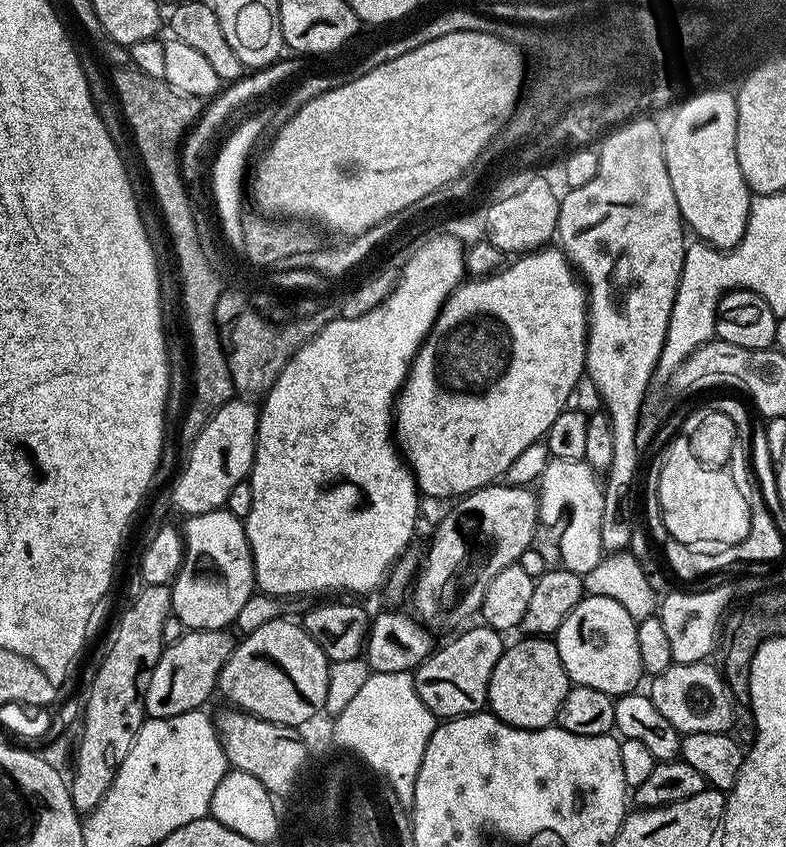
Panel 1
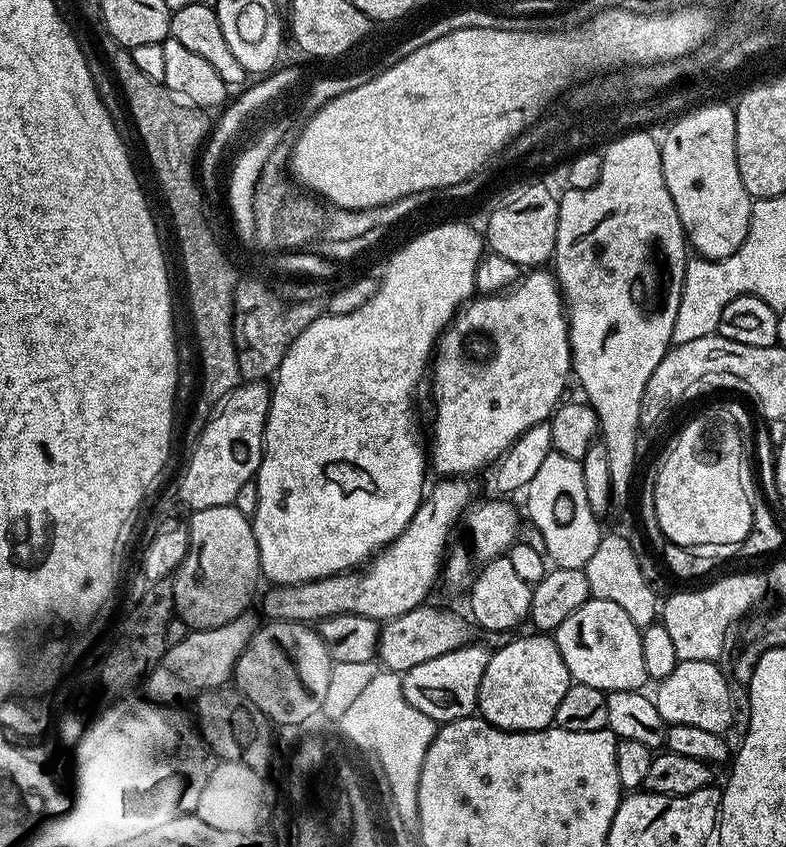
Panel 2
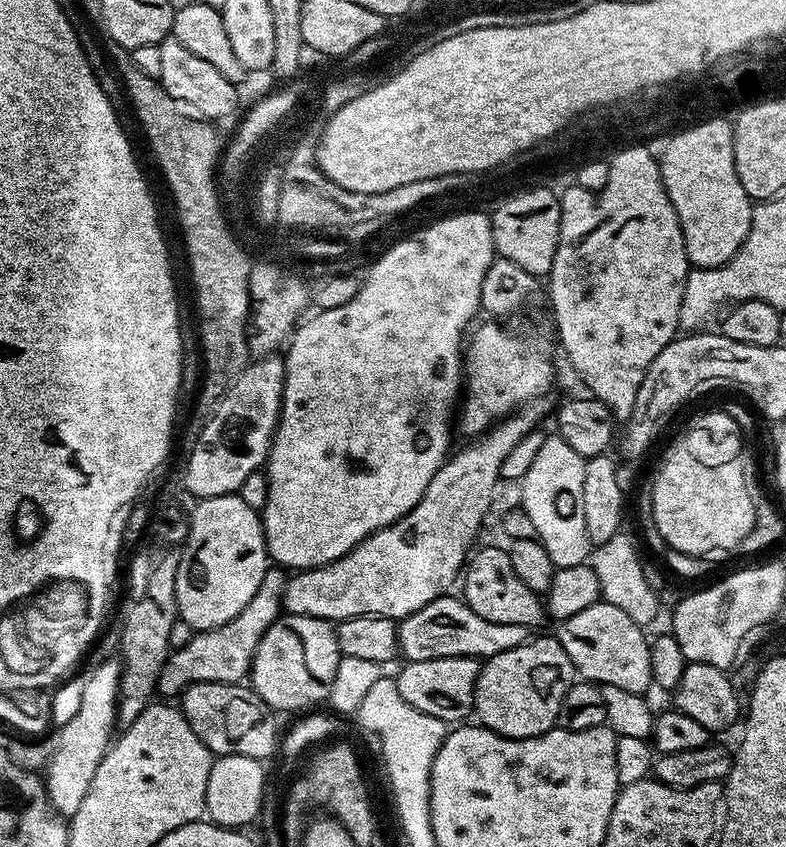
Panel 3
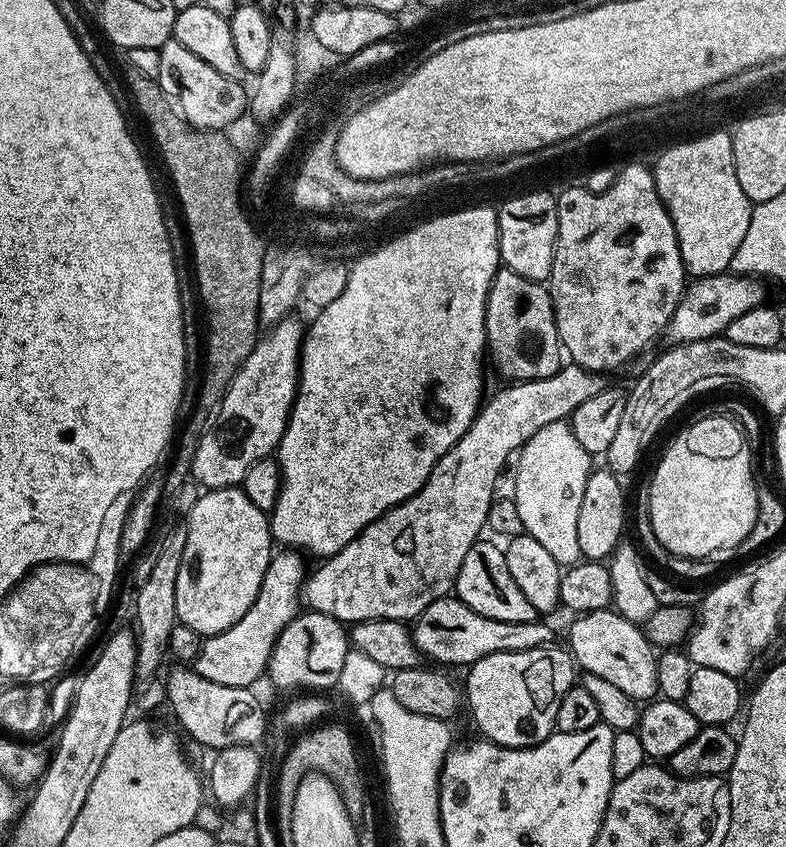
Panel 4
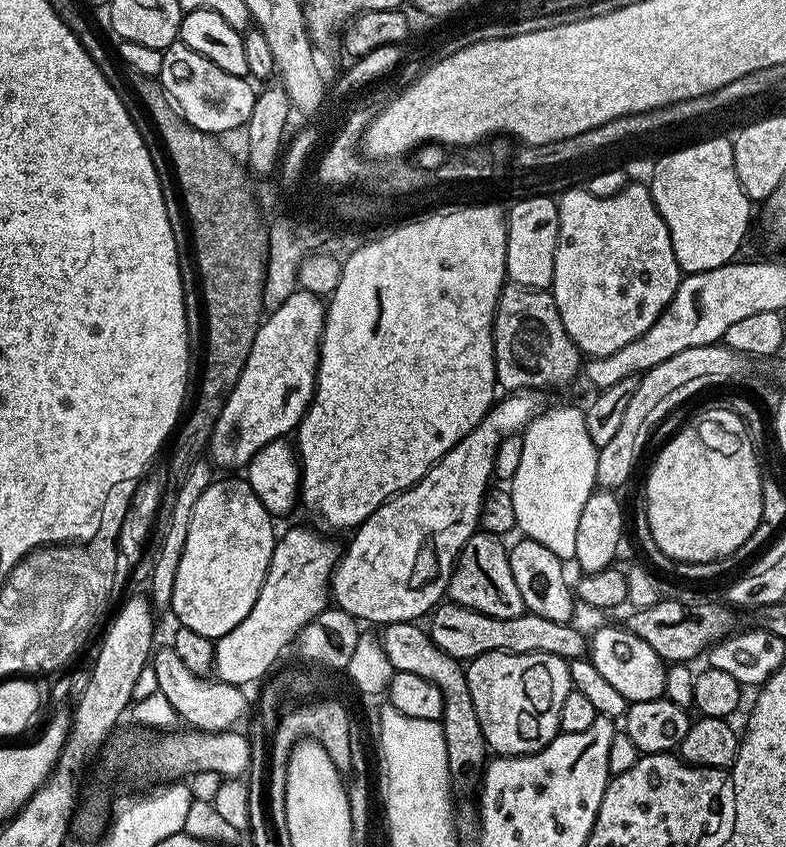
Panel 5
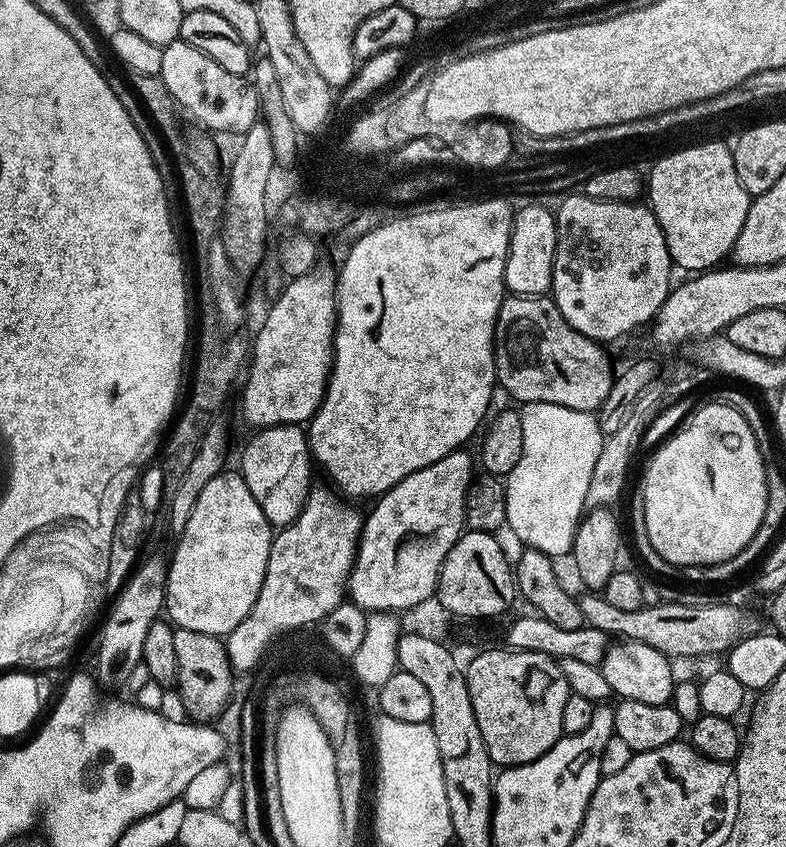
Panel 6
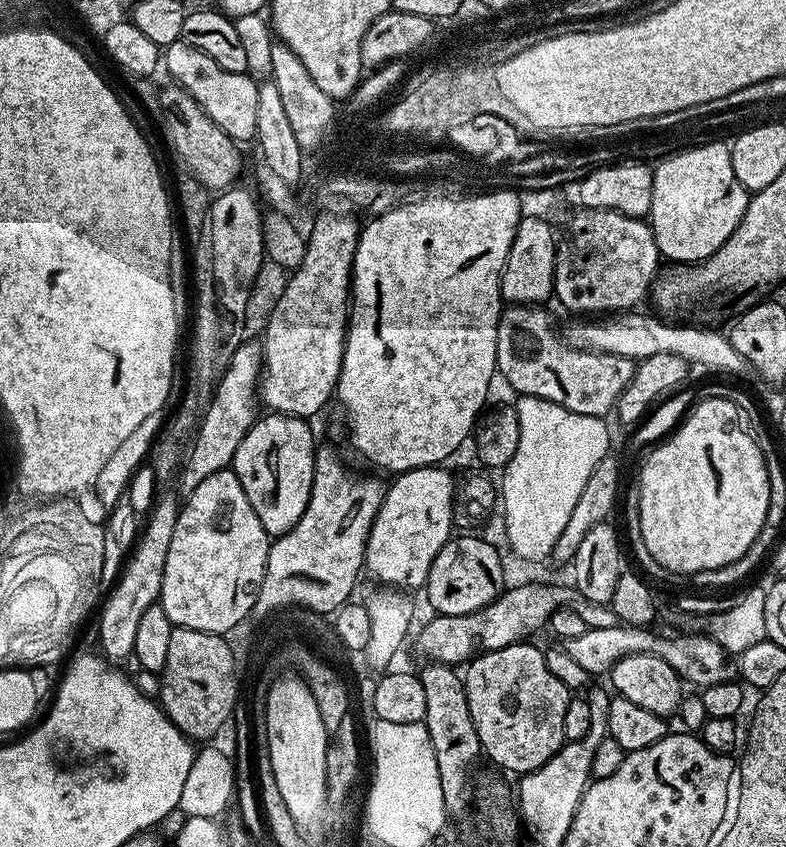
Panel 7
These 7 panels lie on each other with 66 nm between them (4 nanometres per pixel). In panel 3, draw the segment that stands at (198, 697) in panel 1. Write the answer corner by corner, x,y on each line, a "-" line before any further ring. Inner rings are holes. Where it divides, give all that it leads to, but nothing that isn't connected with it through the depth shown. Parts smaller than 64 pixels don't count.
269,567
268,573
262,578
262,586
258,586
254,598
246,602
244,609
234,619
217,628
197,631
192,640
186,642
186,646
175,649
169,655
160,675
159,695
164,698
179,697
191,684
241,683
252,669
252,659
267,628
281,615
285,579
285,573
279,567

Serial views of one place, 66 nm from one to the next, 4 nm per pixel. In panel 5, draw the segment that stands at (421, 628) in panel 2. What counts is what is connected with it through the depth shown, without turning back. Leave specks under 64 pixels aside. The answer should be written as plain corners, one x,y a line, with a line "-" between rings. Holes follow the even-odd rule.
441,602
432,609
426,620
426,631
439,650
461,662
473,660
475,656
491,652
513,652
514,654
554,654
567,660
581,659
589,651
590,640
583,636
575,623
550,622
537,614
524,611
518,618
494,618
470,610
461,604

